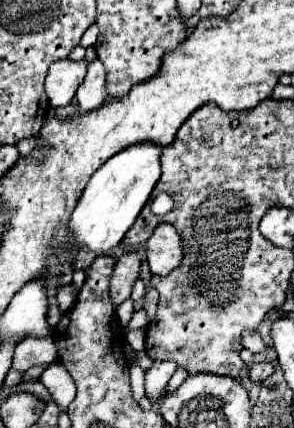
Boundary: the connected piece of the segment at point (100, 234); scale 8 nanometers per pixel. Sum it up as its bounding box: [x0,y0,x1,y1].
[70,141,160,255]

